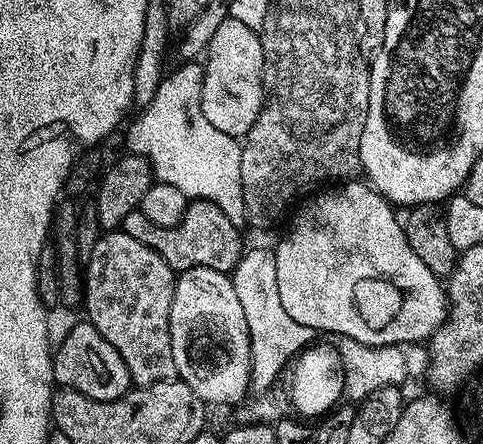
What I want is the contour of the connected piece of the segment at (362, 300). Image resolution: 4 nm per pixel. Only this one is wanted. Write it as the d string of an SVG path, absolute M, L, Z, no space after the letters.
M345 181L318 190L313 193L318 195L310 194L292 212L293 228L275 246L279 301L283 301L291 321L299 321L299 325L310 327L315 333L326 331L332 337L351 337L368 347L421 343L445 323L446 288L439 276L415 257L394 204L368 182L357 182Z

